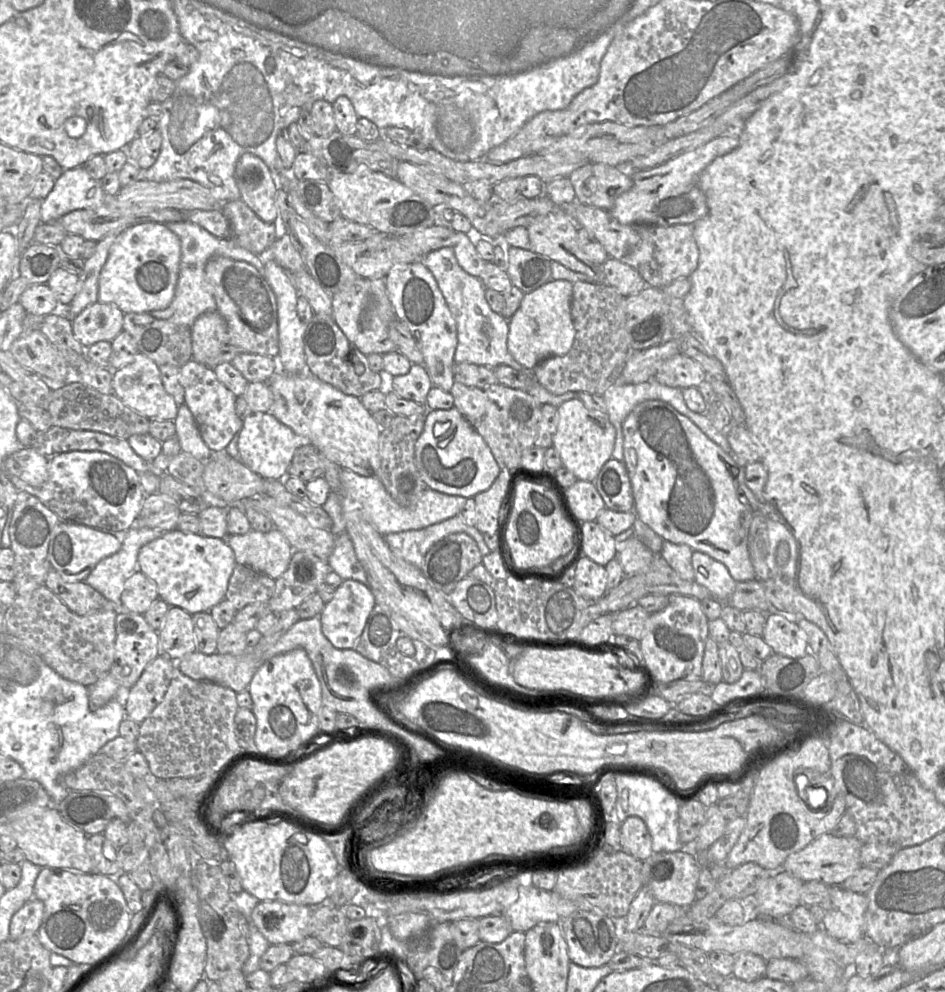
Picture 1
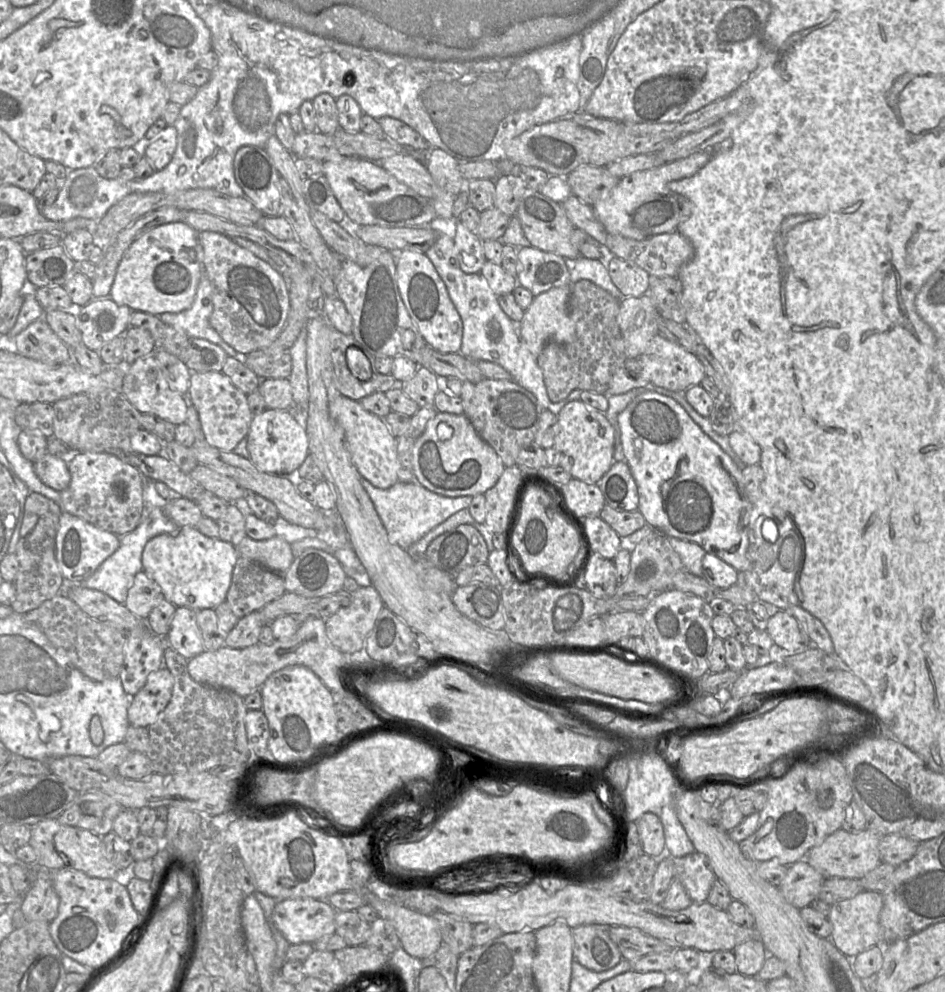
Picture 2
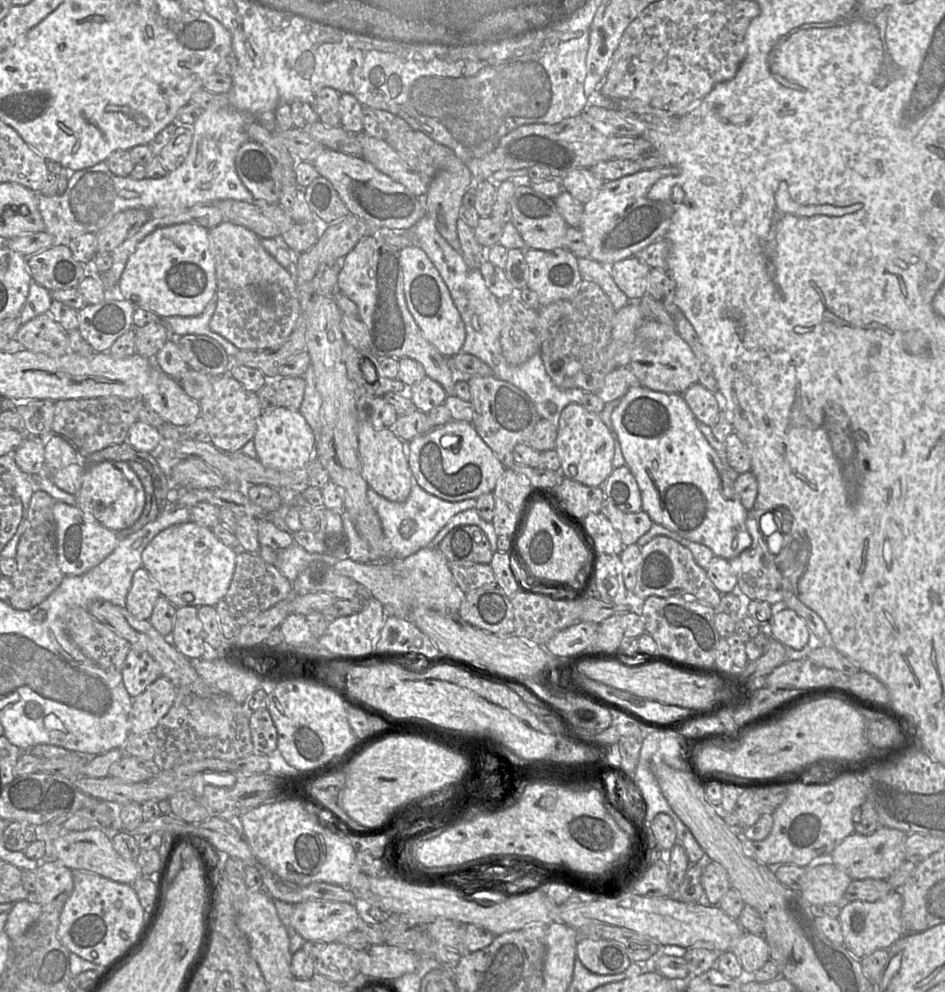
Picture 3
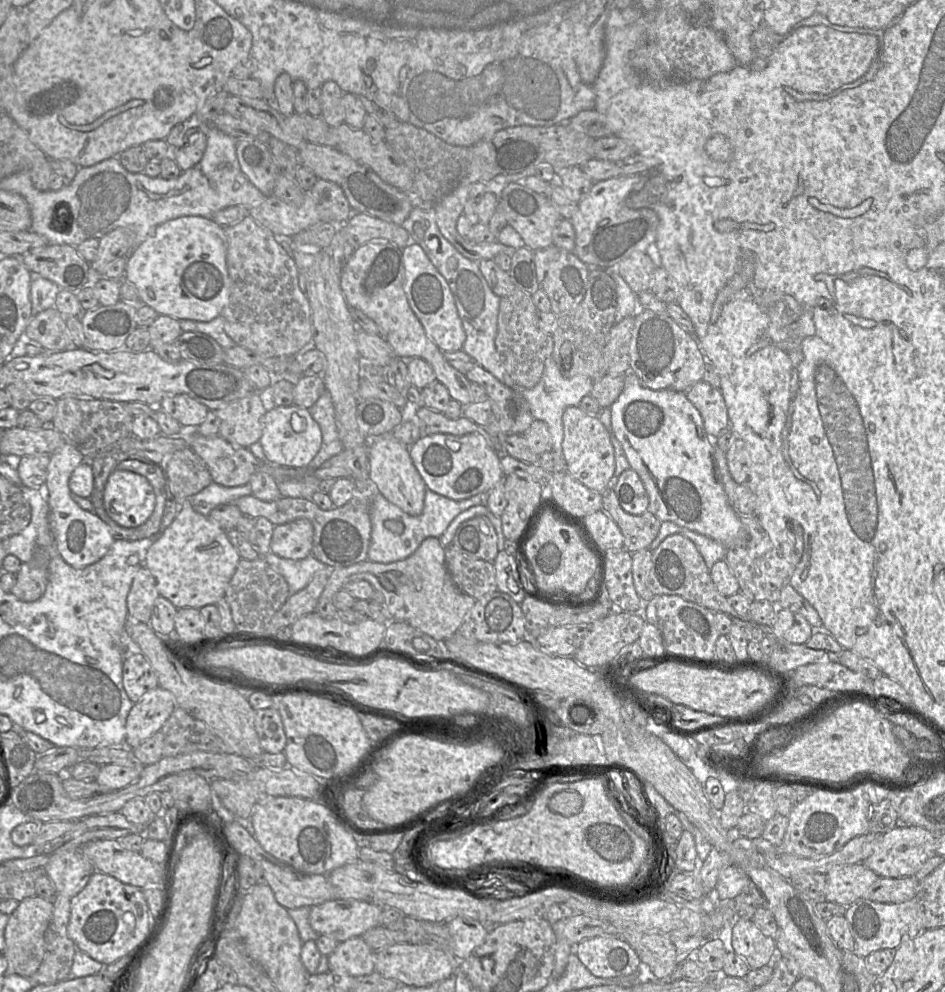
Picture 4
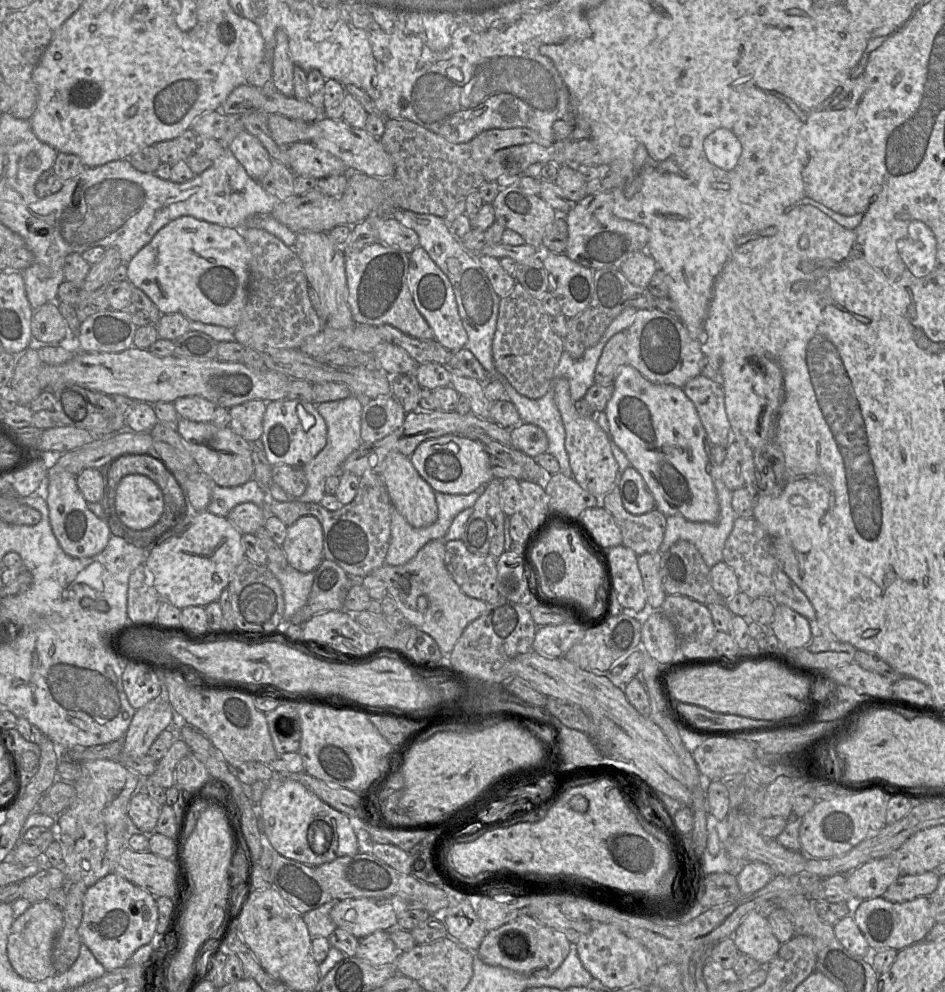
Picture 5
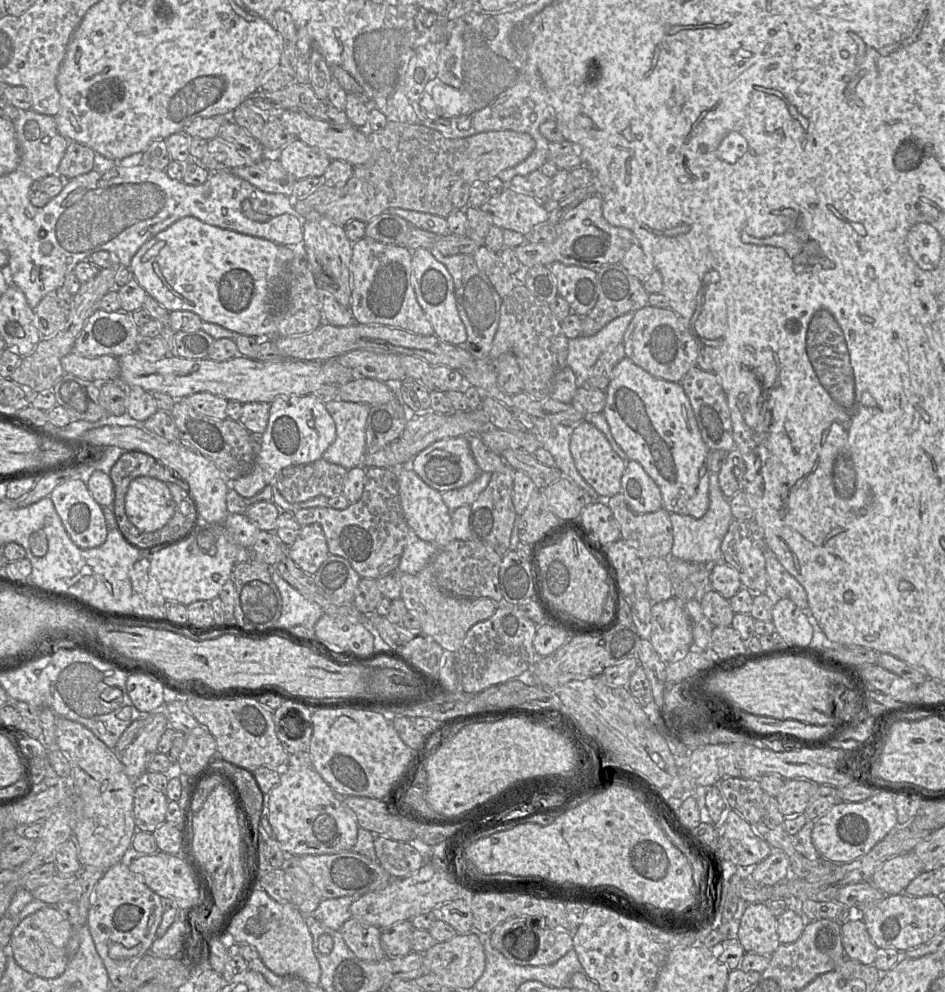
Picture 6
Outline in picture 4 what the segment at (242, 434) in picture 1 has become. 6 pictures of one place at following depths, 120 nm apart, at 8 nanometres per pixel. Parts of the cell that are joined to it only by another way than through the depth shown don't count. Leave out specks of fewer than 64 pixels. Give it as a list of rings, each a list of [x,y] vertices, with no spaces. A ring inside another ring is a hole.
[[[296,405],[271,406],[266,411],[259,442],[267,460],[295,469],[305,469],[320,449],[322,433],[307,408]]]

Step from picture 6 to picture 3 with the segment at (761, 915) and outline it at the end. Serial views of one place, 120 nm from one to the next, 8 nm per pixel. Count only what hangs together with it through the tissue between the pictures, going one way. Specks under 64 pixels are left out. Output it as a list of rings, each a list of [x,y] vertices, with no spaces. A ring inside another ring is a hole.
[[[744,931],[730,948],[739,960],[744,976],[753,975],[770,959],[770,948],[763,935]]]

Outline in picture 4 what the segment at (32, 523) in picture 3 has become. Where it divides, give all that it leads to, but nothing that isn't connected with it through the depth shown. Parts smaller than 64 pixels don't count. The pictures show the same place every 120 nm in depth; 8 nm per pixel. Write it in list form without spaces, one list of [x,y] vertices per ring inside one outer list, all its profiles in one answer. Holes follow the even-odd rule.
[[[36,548],[30,561],[22,563],[15,574],[11,594],[23,602],[39,600],[45,593],[49,577],[50,556],[45,549]]]

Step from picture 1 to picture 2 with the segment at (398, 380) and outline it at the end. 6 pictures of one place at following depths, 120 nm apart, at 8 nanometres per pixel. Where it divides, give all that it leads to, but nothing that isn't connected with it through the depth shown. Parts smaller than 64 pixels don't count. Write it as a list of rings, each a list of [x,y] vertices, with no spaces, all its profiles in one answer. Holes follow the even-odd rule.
[[[419,366],[416,374],[411,379],[400,382],[399,387],[422,408],[433,406],[439,390],[448,391],[446,381],[447,377],[437,376],[430,369]]]

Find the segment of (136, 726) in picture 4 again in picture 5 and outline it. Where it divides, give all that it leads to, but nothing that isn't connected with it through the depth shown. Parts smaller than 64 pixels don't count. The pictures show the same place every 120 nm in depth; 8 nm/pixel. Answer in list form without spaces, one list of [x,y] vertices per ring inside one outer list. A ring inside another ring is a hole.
[[[157,697],[135,711],[125,734],[123,753],[143,757],[174,719],[174,710],[168,699]]]

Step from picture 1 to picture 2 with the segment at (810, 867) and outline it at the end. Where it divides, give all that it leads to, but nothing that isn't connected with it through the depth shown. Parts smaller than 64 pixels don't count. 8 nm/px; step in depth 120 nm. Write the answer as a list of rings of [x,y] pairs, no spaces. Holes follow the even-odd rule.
[[[839,829],[828,836],[820,845],[812,848],[805,859],[825,878],[861,879],[881,864],[879,843],[881,837],[869,830],[850,833]]]

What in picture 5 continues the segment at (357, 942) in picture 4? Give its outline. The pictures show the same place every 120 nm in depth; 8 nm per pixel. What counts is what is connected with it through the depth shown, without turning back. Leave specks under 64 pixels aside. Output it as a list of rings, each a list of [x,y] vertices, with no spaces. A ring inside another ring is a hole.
[[[377,930],[363,938],[358,938],[356,957],[374,965],[394,964],[401,952],[389,936],[389,932]]]

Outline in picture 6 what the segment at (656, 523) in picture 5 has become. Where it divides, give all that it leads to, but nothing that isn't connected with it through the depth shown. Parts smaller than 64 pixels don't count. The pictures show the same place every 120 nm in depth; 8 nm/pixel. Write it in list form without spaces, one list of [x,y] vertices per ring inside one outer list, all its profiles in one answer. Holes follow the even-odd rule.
[[[620,492],[608,502],[619,527],[621,538],[635,549],[641,559],[668,558],[674,536],[670,513],[661,508],[652,513],[632,511]]]

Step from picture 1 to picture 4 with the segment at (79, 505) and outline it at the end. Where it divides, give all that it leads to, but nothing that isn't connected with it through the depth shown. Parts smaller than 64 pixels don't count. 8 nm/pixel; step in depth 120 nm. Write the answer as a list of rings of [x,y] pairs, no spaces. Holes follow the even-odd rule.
[[[115,469],[105,485],[103,502],[108,516],[114,522],[123,528],[135,528],[152,515],[156,496],[144,476]]]

